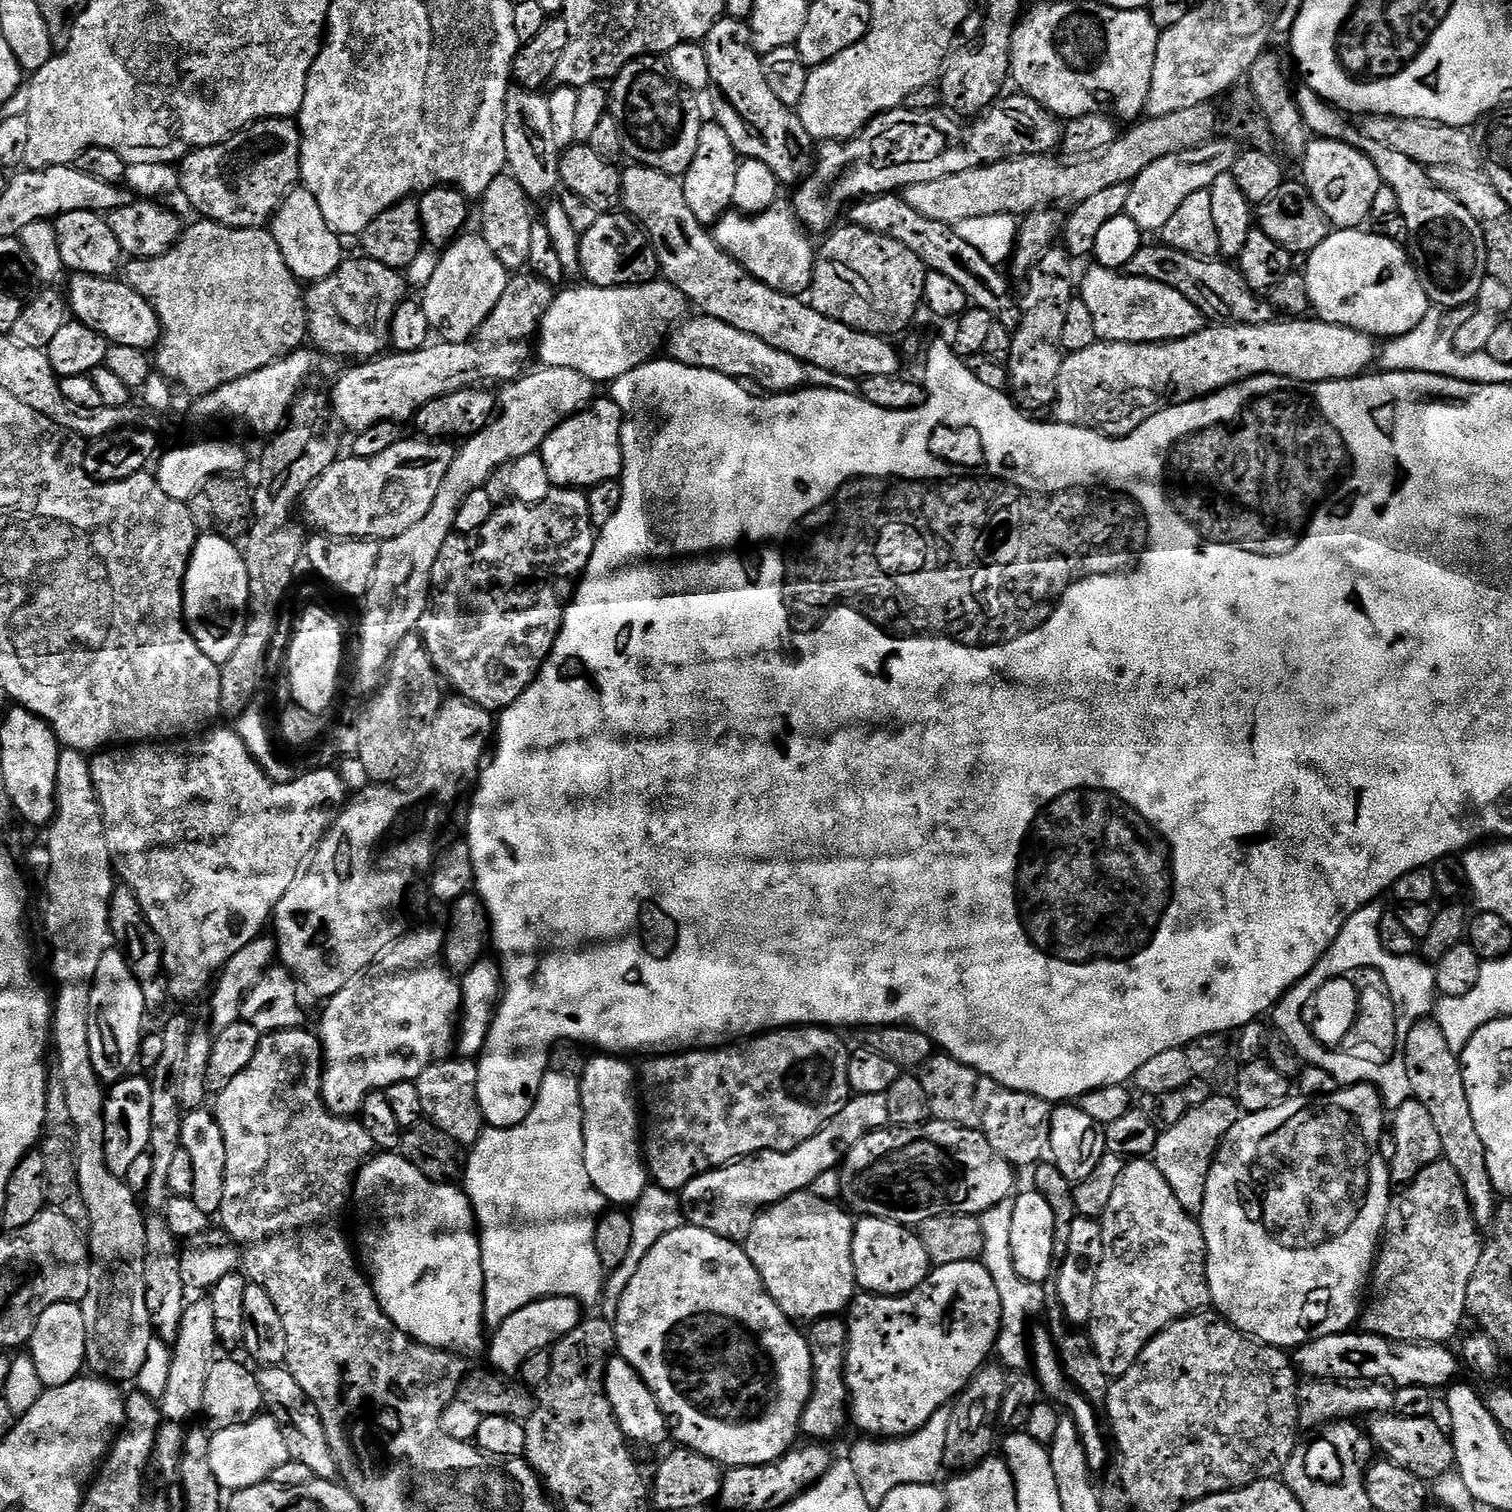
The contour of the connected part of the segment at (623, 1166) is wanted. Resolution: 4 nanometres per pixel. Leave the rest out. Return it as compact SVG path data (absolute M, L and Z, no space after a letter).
M612 1054L595 1056L589 1059L580 1077L584 1165L591 1184L605 1201L626 1208L636 1204L650 1182L647 1165L642 1161L640 1114L637 1103L635 1106L632 1100L636 1072L627 1059Z

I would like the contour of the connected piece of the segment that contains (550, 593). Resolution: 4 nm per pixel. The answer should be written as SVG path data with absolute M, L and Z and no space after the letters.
M553 487L551 494L542 502L537 504L509 502L499 505L490 514L486 526L473 532L453 534L448 537L447 542L441 546L434 562L428 609L424 611L424 617L420 620L418 632L427 643L428 653L437 672L447 683L448 680L452 683L453 689L451 691L455 695L462 696L465 700L489 710L509 708L511 704L518 702L518 698L522 698L524 691L536 681L541 666L552 653L552 648L556 645L557 638L560 637L560 629L564 626L564 612L568 609L583 574L588 569L597 535L597 529L592 527L587 495L578 488Z

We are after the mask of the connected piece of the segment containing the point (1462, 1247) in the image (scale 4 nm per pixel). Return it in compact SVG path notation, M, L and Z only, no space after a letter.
M1441 1158L1434 1161L1430 1166L1426 1166L1426 1170L1422 1170L1422 1174L1418 1174L1418 1178L1414 1178L1403 1190L1397 1192L1400 1193L1398 1193L1397 1196L1395 1193L1395 1195L1391 1197L1388 1217L1384 1223L1382 1243L1374 1261L1374 1271L1370 1277L1370 1296L1372 1292L1372 1301L1370 1301L1369 1304L1367 1301L1366 1307L1363 1309L1362 1328L1365 1332L1371 1332L1373 1336L1381 1336L1393 1342L1447 1345L1449 1343L1448 1339L1459 1330L1460 1323L1466 1320L1464 1310L1466 1306L1466 1290L1470 1286L1470 1278L1474 1274L1474 1270L1480 1261L1482 1251L1482 1239L1480 1240L1481 1233L1476 1227L1476 1219L1472 1217L1470 1202L1466 1202L1466 1190L1462 1190L1462 1178L1458 1178L1454 1166L1450 1166L1450 1162L1446 1159Z

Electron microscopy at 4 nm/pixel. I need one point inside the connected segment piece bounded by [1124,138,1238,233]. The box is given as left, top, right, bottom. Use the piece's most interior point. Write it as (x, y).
(1153, 196)

